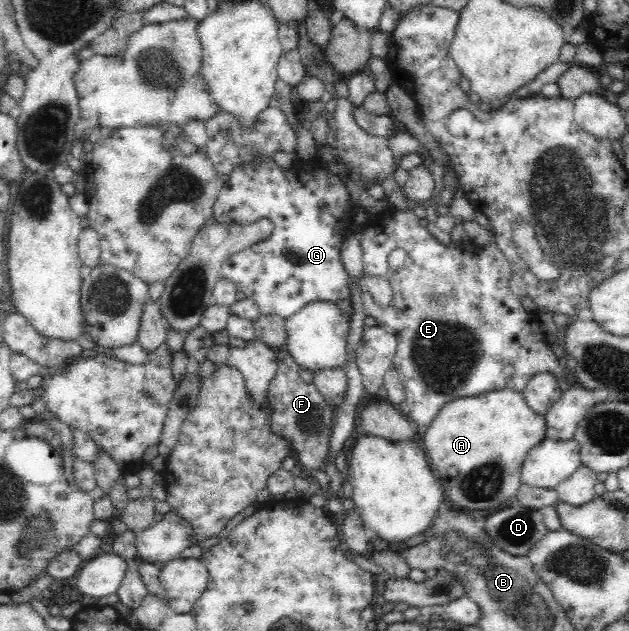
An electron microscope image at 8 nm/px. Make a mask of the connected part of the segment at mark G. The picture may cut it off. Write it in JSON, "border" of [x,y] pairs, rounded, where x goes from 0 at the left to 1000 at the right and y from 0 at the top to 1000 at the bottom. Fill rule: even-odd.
{"border":[[[407,249],[396,258],[375,261],[339,323],[339,345],[351,355],[372,352],[385,358],[423,345],[436,352],[436,368],[426,379],[369,403],[355,417],[351,436],[375,453],[383,471],[407,480],[413,498],[442,499],[450,506],[471,498],[490,479],[510,475],[534,480],[537,475],[556,474],[555,436],[542,415],[542,398],[553,369],[568,352],[568,341],[561,342],[566,326],[541,277],[518,268],[509,254],[480,257],[472,252],[456,269],[448,269],[432,249]]]}

